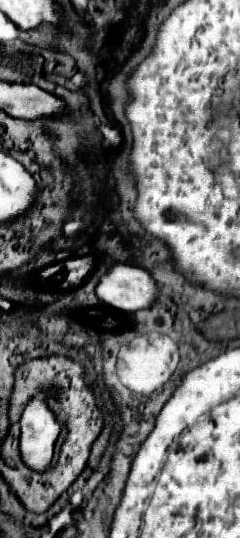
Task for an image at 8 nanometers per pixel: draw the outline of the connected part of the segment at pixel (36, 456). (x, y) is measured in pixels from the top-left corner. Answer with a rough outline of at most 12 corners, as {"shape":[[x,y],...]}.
{"shape":[[35,397],[21,417],[21,453],[47,469],[61,425]]}

